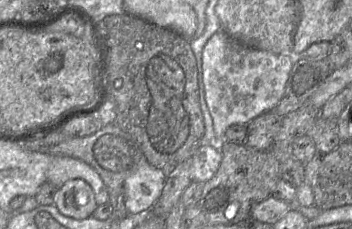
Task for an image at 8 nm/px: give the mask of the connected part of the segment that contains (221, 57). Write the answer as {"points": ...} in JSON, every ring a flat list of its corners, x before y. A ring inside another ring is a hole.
{"points":[[223,30,216,32,206,43,202,53,202,80,205,101,213,120,217,139,224,140,226,129,234,124,248,124,259,115,274,111,285,92,294,57,248,47,230,38]]}

